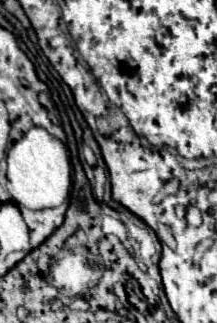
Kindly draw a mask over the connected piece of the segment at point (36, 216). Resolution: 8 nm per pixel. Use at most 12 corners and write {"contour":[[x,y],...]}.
{"contour":[[67,205],[21,215],[31,247],[41,245],[65,219]]}

